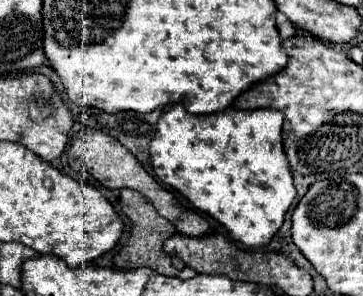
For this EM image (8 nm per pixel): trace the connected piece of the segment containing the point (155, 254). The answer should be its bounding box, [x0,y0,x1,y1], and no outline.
[114,189,184,277]

